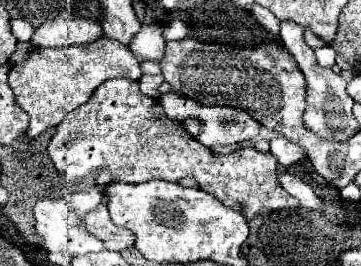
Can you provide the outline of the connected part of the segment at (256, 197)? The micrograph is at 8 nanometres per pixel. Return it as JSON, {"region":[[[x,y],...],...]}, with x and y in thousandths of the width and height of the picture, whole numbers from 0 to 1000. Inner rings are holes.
{"region":[[[366,297],[294,305],[260,342],[244,387],[188,425],[133,538],[133,583],[155,635],[188,673],[233,673],[299,643],[305,688],[399,688],[421,673],[493,688],[521,658],[554,711],[670,801],[687,831],[781,786],[831,778],[825,748],[776,695],[765,598],[748,575],[720,575],[698,553],[632,583],[593,575],[554,545],[499,462],[465,455],[443,387],[399,357],[382,305]]]}

